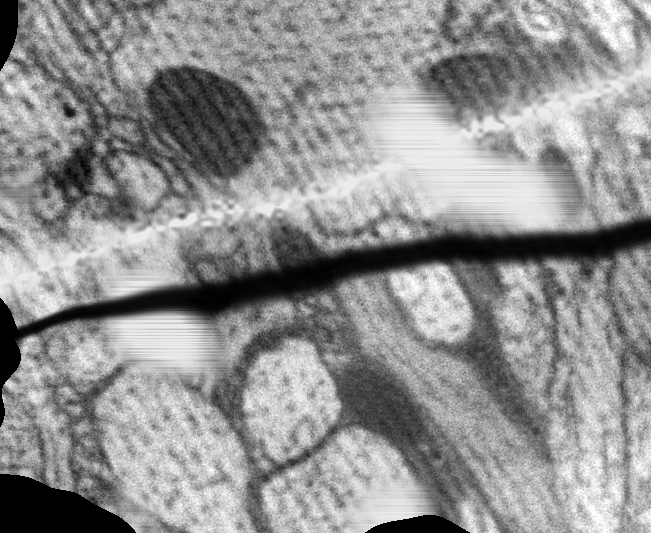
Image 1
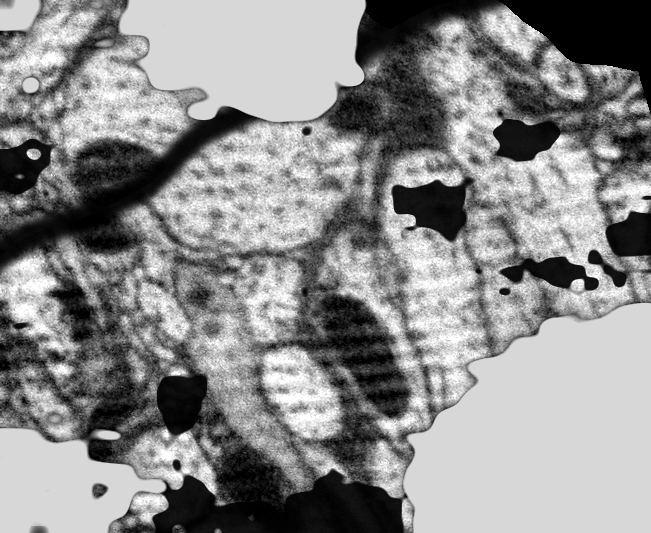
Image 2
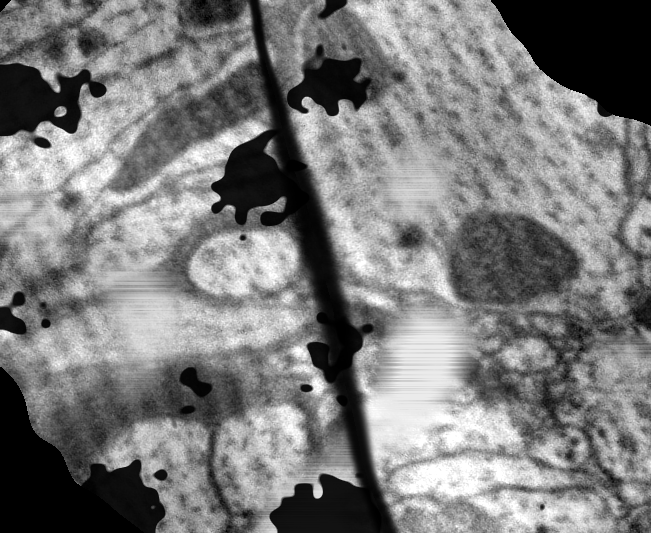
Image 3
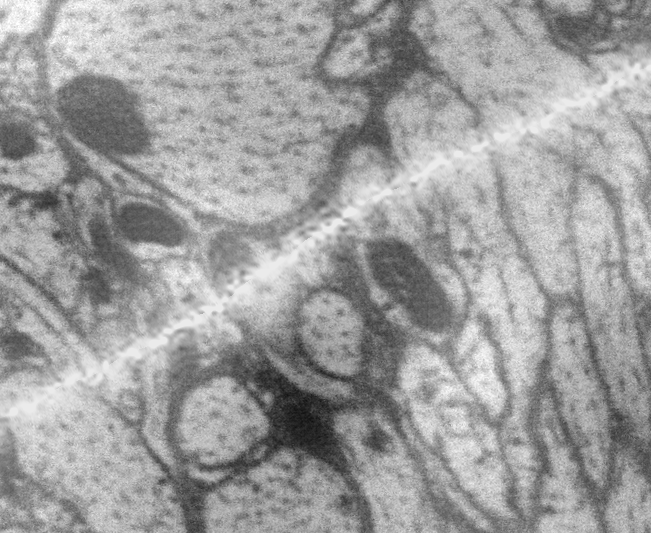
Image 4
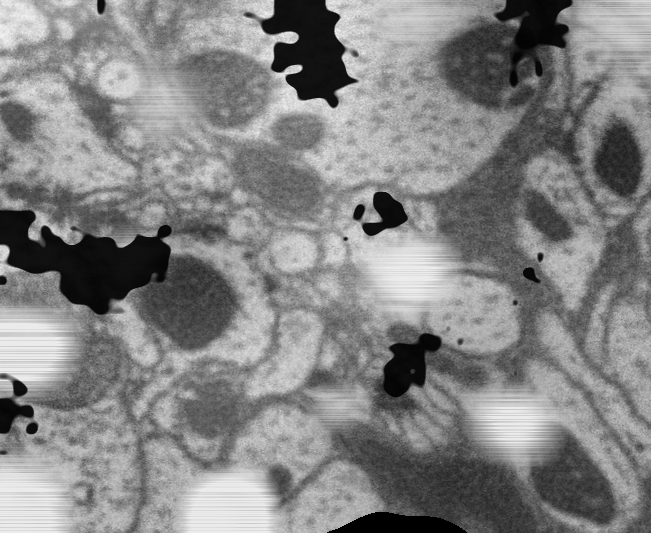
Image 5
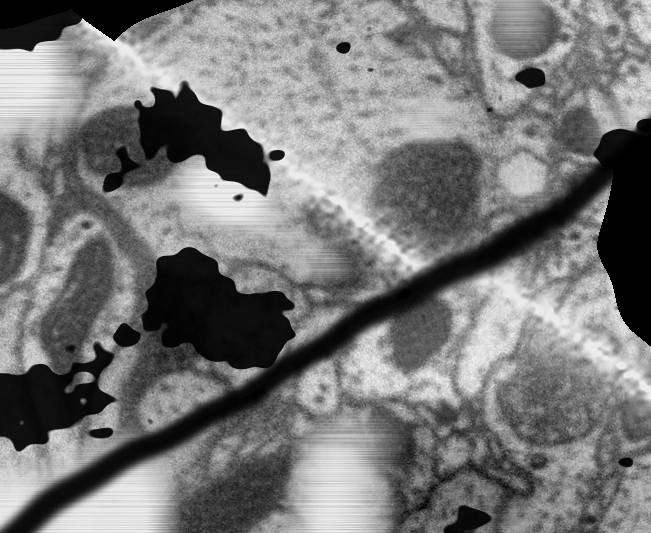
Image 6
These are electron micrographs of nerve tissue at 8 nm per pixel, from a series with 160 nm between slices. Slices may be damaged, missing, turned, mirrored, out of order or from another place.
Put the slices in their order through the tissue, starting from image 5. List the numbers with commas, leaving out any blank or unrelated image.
5, 6, 3, 1, 2, 4

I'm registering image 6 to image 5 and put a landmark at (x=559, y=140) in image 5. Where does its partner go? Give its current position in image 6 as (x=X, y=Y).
(x=53, y=234)

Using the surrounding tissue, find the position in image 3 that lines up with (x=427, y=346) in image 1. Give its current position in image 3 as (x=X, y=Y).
(x=226, y=317)

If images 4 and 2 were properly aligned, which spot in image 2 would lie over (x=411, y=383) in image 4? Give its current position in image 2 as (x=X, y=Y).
(x=354, y=450)

